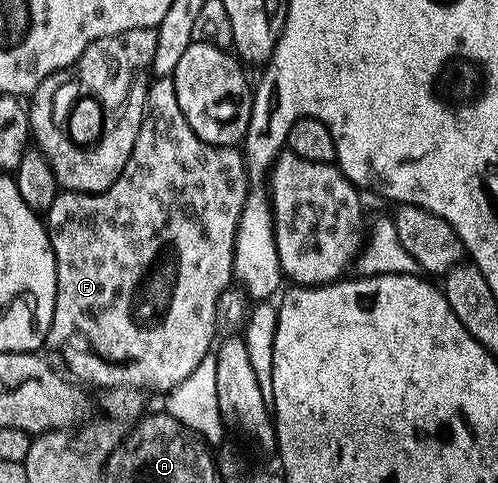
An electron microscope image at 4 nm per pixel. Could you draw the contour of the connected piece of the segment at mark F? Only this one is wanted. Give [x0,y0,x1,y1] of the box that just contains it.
[44,76,248,394]

